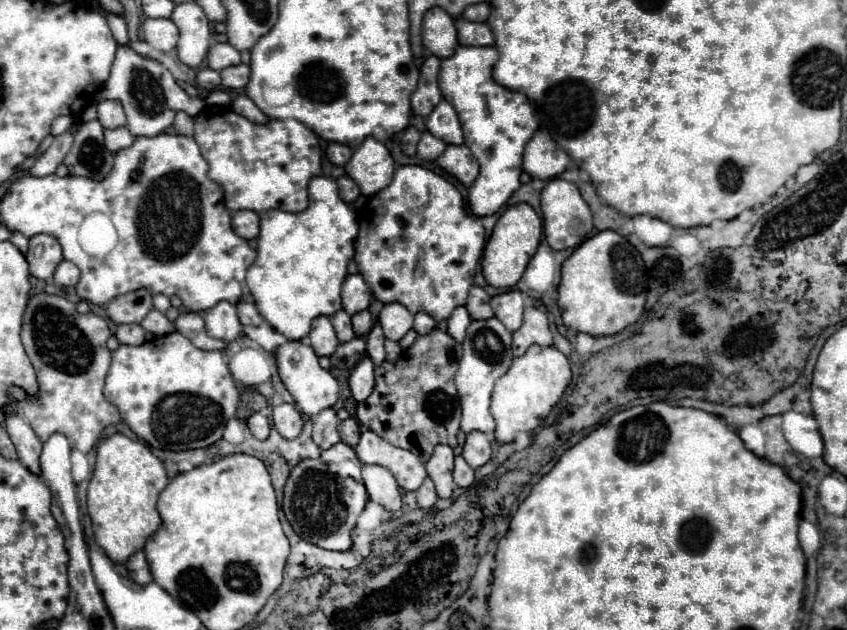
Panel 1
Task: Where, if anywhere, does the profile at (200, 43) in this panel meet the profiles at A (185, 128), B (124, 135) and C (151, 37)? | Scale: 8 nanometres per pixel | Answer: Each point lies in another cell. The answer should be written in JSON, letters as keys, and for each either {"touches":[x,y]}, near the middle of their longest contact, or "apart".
{"A":"apart","B":"apart","C":{"touches":[178,32]}}

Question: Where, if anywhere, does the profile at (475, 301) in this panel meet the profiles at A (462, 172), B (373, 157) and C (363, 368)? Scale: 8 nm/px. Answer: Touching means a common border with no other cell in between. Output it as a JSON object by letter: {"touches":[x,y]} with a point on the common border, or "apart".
{"A":"apart","B":"apart","C":"apart"}

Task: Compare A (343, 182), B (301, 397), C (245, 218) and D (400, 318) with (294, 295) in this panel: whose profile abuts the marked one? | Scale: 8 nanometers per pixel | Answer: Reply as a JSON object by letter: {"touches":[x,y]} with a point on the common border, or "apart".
{"A":{"touches":[340,195]},"B":{"touches":[295,339]},"C":{"touches":[258,225]},"D":"apart"}

